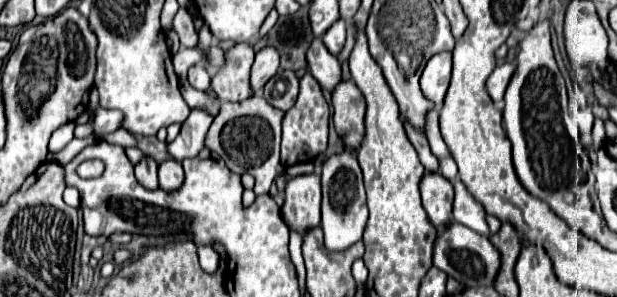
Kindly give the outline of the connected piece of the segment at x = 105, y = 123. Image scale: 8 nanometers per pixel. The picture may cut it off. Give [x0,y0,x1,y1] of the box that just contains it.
[94,109,122,135]

